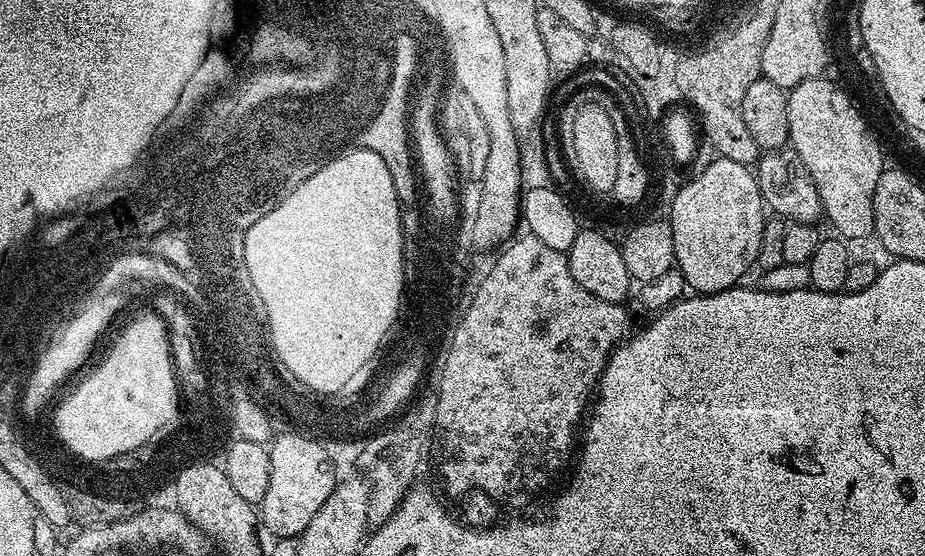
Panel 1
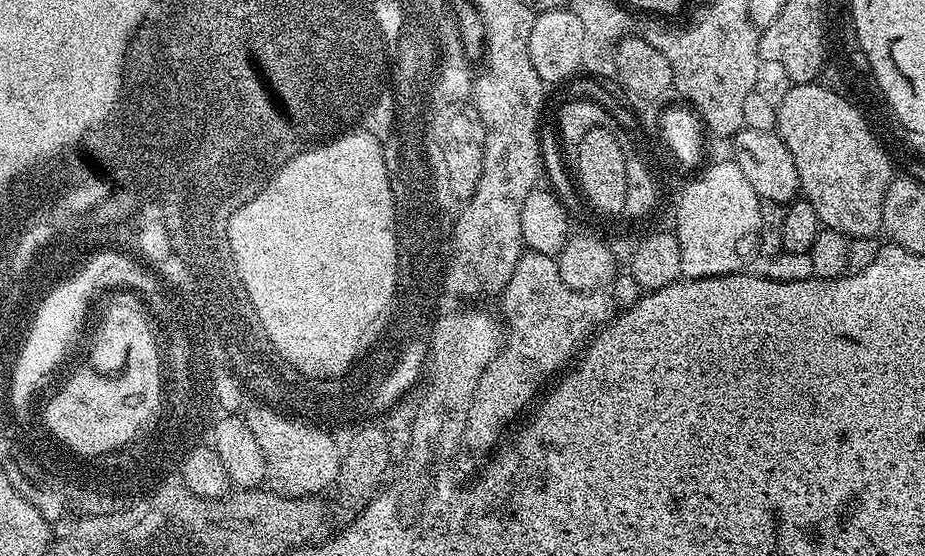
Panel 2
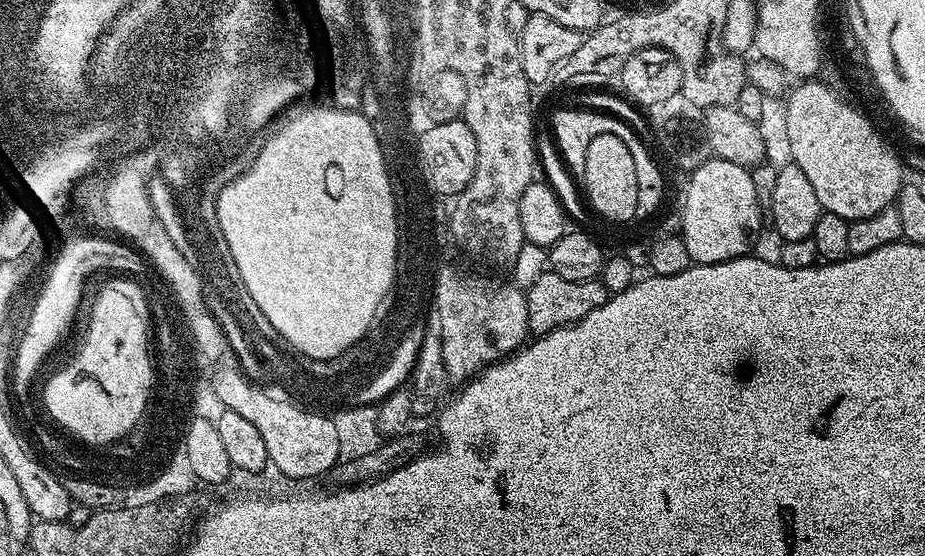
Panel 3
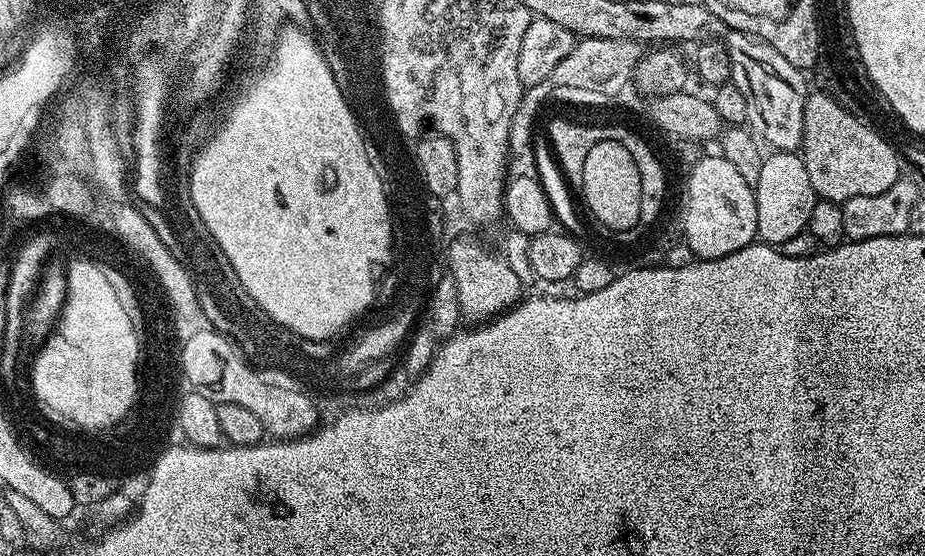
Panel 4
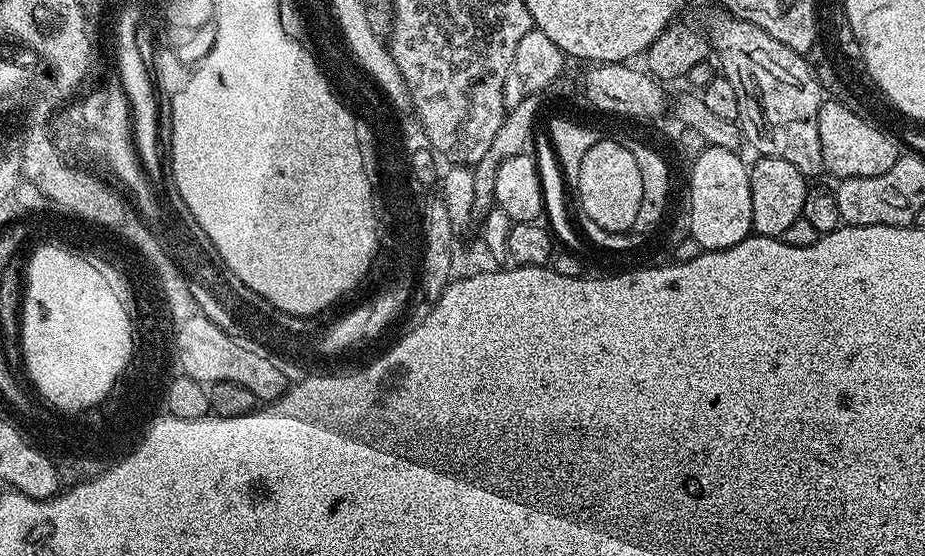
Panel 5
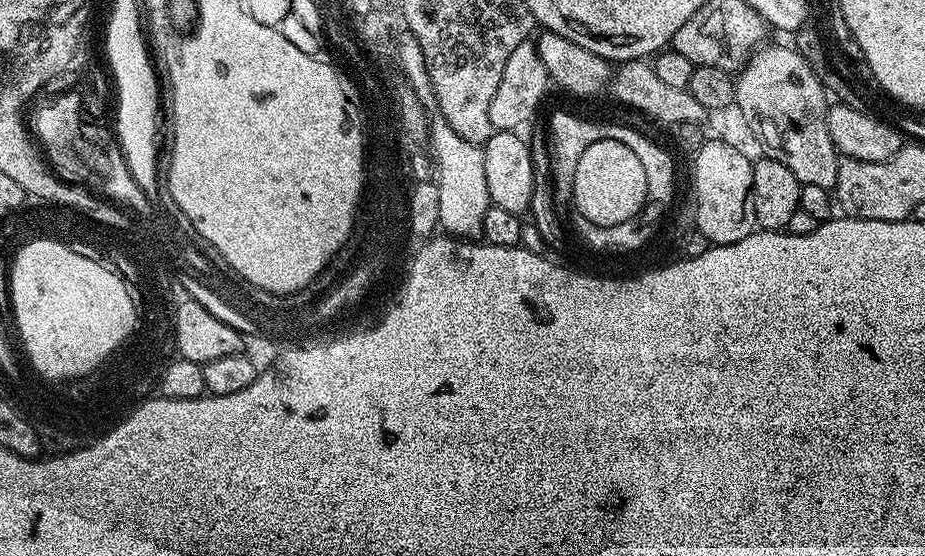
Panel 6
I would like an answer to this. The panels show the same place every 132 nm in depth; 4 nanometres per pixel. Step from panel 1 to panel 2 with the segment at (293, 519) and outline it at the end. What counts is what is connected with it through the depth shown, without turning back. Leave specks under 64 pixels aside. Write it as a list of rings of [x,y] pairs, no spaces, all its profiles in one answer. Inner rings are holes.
[[[256,407],[248,408],[248,413],[243,413],[242,422],[250,426],[258,447],[262,449],[262,458],[266,458],[267,479],[272,480],[271,487],[281,496],[314,496],[331,489],[329,483],[335,475],[337,457],[332,453],[331,440],[327,436],[312,432],[311,429],[300,428],[299,425],[279,421],[279,417],[271,412],[259,411]],[[276,435],[287,436],[283,449],[278,447]]]

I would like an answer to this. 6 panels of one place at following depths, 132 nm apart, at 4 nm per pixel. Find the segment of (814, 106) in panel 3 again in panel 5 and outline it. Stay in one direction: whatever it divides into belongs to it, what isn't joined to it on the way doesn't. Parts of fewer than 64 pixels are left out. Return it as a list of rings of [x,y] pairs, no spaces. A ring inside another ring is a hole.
[[[825,99],[818,114],[818,138],[822,142],[822,158],[824,167],[836,178],[858,178],[859,176],[873,176],[874,174],[886,174],[890,166],[902,154],[894,141],[888,137],[889,133],[875,124],[858,118],[846,106],[842,106],[837,100]]]

